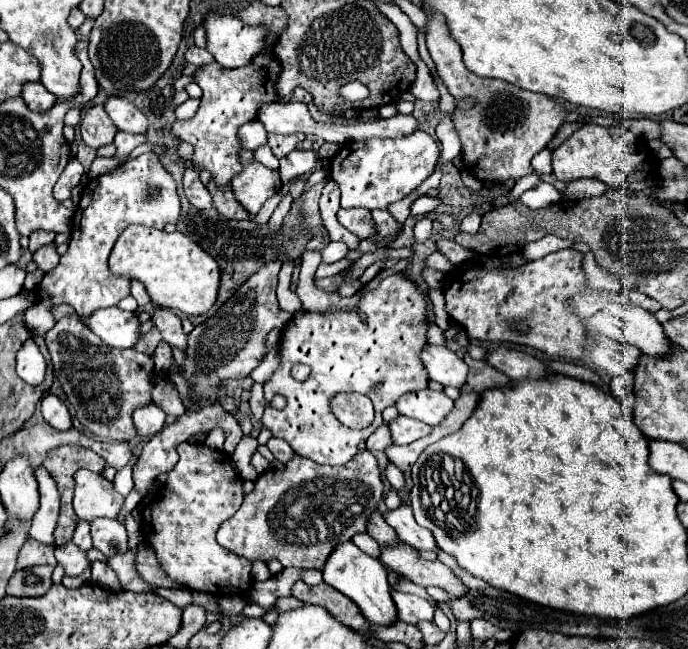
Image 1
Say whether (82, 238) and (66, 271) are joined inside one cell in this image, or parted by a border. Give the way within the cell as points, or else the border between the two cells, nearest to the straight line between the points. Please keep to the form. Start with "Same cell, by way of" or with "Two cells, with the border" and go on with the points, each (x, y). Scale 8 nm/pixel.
Same cell, by way of (87, 258)

